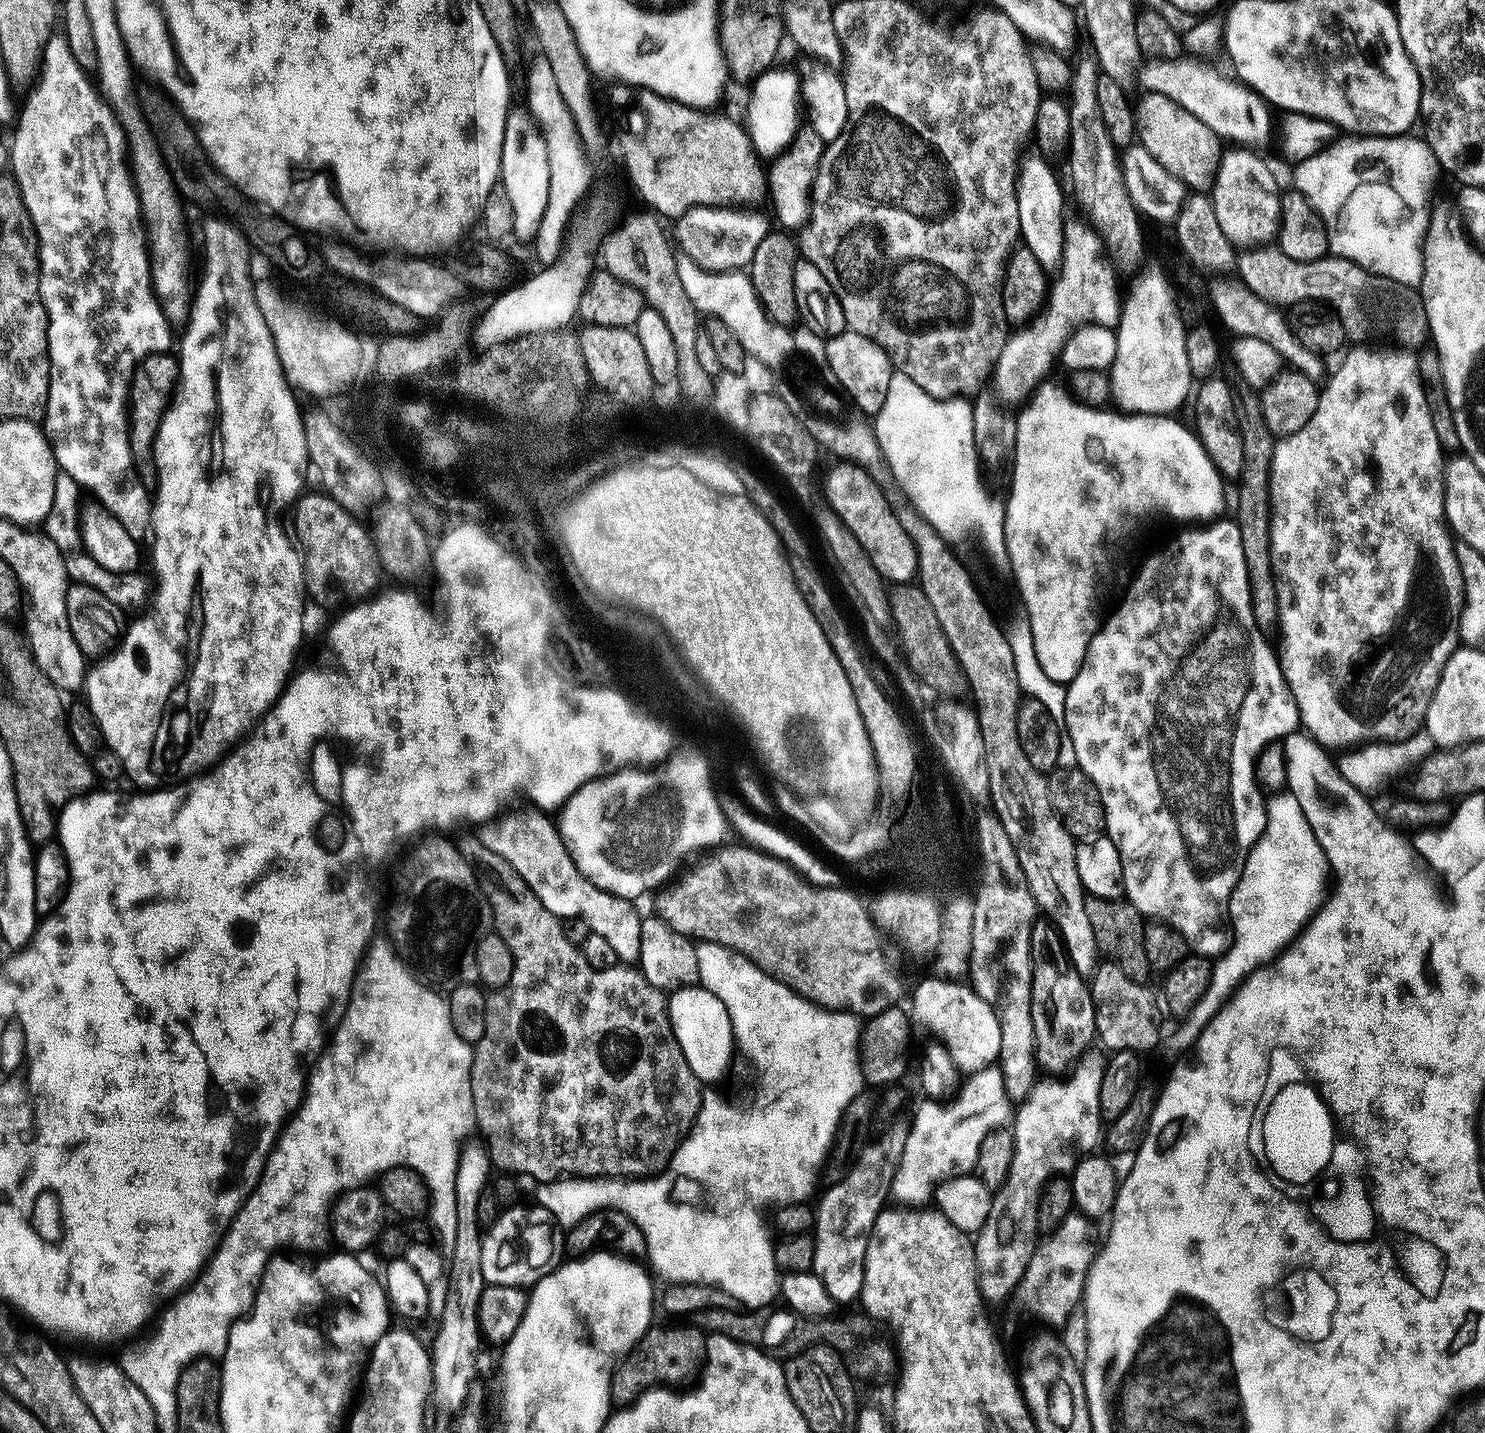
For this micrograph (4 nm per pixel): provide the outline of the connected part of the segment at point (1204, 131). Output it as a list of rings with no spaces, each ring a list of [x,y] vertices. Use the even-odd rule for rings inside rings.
[[[1145,91],[1141,96],[1141,100],[1137,99],[1134,104],[1136,134],[1140,145],[1155,158],[1158,166],[1165,168],[1169,176],[1173,176],[1183,187],[1185,184],[1186,187],[1192,188],[1188,190],[1193,190],[1195,193],[1207,193],[1216,184],[1216,172],[1220,168],[1220,157],[1222,155],[1220,137],[1211,134],[1210,126],[1202,122],[1191,107],[1179,105],[1178,102],[1172,101],[1165,94],[1156,92]]]

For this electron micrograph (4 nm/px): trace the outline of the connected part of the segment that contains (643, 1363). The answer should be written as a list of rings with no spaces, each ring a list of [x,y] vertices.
[[[649,1327],[644,1337],[638,1341],[612,1373],[610,1400],[616,1406],[631,1406],[640,1399],[643,1392],[652,1388],[684,1384],[692,1374],[699,1373],[706,1354],[706,1336],[696,1328],[656,1328]]]

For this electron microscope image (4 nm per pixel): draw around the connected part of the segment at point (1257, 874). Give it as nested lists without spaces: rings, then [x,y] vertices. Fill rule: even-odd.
[[[1286,790],[1273,795],[1267,801],[1266,807],[1270,814],[1270,824],[1266,824],[1264,833],[1260,835],[1262,842],[1257,842],[1249,850],[1244,869],[1234,886],[1232,897],[1228,903],[1228,918],[1232,926],[1232,945],[1223,956],[1213,963],[1210,986],[1206,986],[1206,994],[1202,994],[1202,998],[1198,998],[1194,1010],[1190,1010],[1190,1014],[1183,1017],[1181,1024],[1184,1025],[1174,1029],[1169,1036],[1168,1033],[1161,1035],[1159,1043],[1161,1049],[1191,1050],[1195,1048],[1204,1027],[1223,1008],[1222,994],[1226,994],[1226,990],[1230,990],[1230,986],[1234,986],[1234,982],[1238,982],[1238,978],[1242,978],[1242,974],[1246,974],[1246,970],[1256,971],[1258,962],[1264,963],[1264,958],[1274,954],[1274,950],[1278,950],[1278,946],[1282,946],[1282,942],[1286,942],[1286,938],[1290,938],[1290,934],[1293,934],[1292,930],[1299,928],[1298,922],[1302,922],[1302,918],[1305,918],[1304,914],[1310,914],[1310,908],[1314,910],[1314,904],[1322,903],[1322,897],[1318,895],[1318,886],[1322,886],[1320,872],[1322,872],[1324,852],[1318,846],[1318,838],[1310,836],[1310,826],[1306,826],[1306,820],[1302,820],[1305,810],[1298,810],[1301,803],[1294,802],[1294,796],[1286,798]]]

